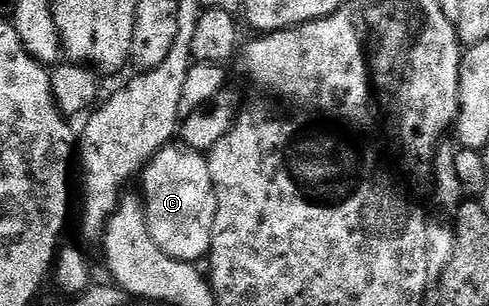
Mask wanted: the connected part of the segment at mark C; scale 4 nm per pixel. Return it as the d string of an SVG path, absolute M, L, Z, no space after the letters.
M170 143L145 167L142 181L147 223L157 246L174 260L200 262L213 243L218 209L208 158L202 152Z

